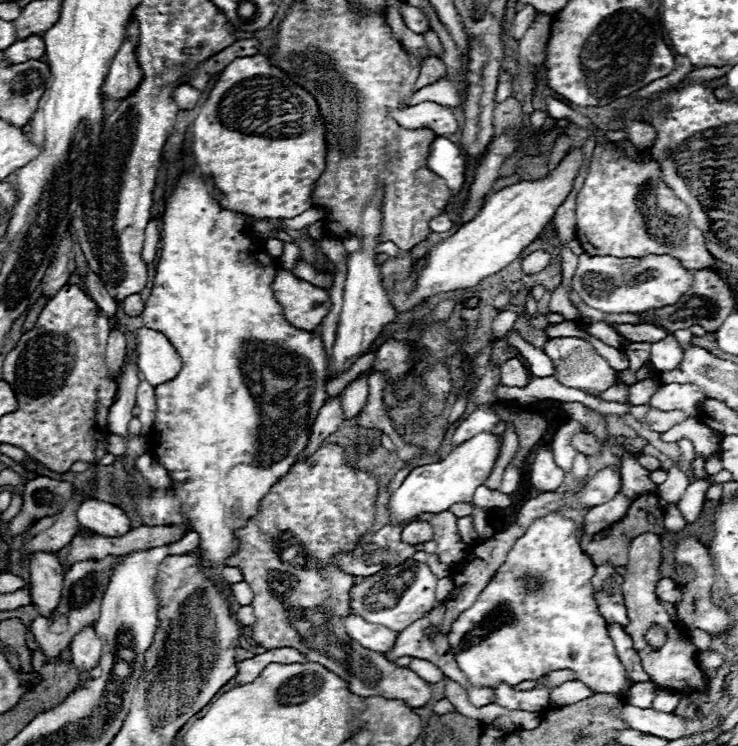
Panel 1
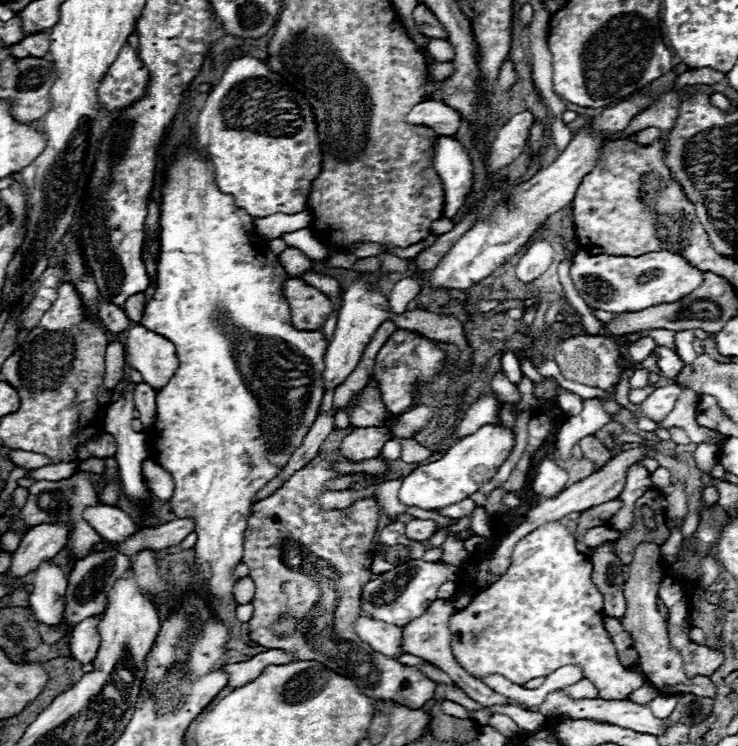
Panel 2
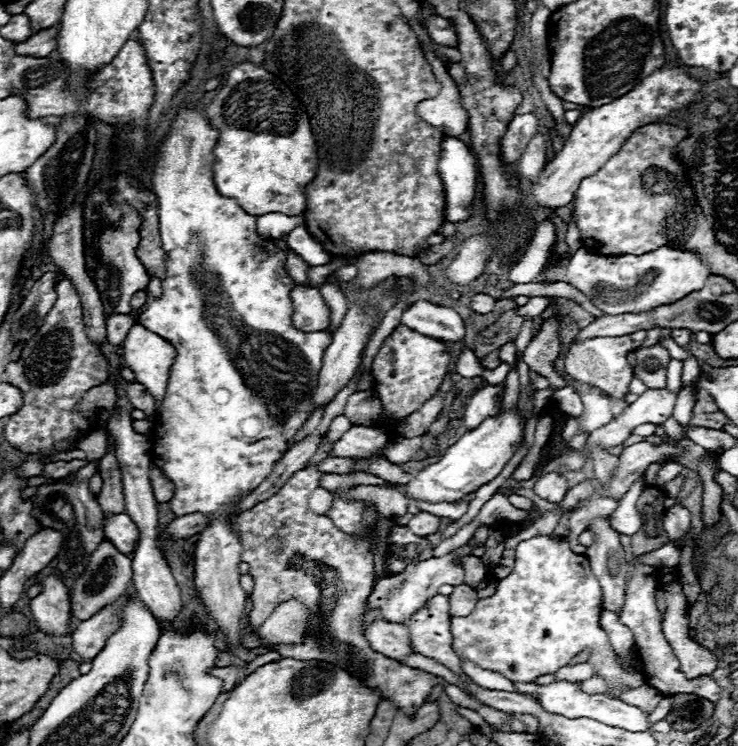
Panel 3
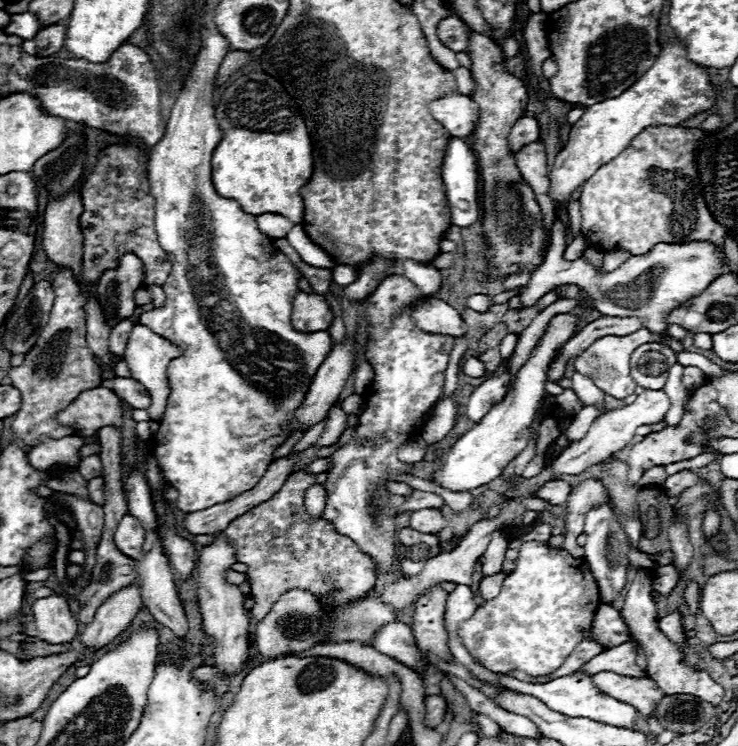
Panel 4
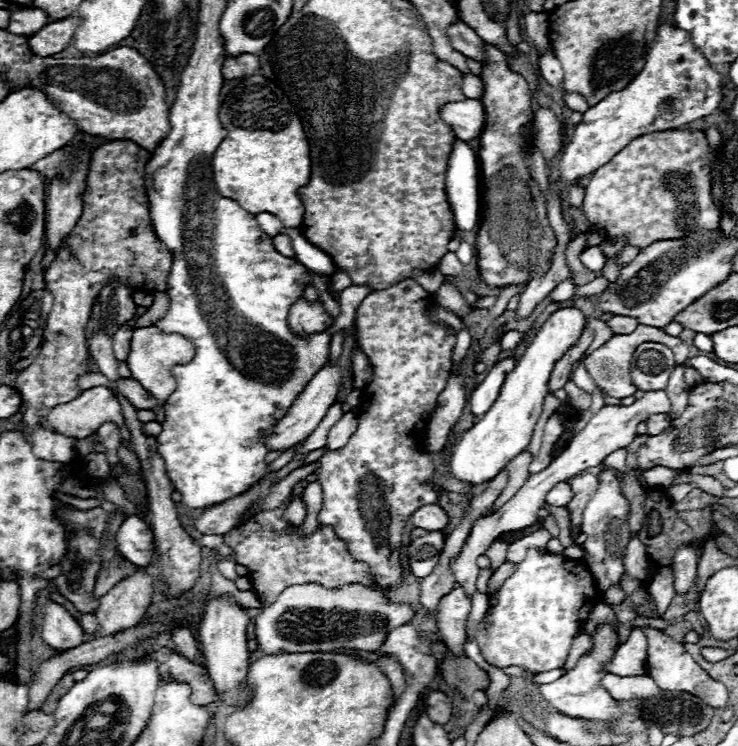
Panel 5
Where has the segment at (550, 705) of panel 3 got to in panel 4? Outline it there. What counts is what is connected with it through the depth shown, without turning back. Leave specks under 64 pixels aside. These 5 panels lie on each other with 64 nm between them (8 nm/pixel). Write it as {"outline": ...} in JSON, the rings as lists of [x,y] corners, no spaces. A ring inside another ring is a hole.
{"outline":[[[578,672],[564,676],[564,678],[556,678],[548,684],[530,684],[530,682],[522,682],[522,680],[516,680],[516,678],[510,678],[510,676],[502,676],[502,674],[500,674],[500,680],[504,684],[510,684],[510,688],[520,692],[520,694],[536,696],[550,710],[560,712],[568,718],[590,718],[590,720],[596,720],[596,722],[602,722],[602,724],[608,724],[608,726],[618,726],[618,728],[632,728],[634,722],[636,722],[636,708],[634,706],[630,706],[626,702],[618,702],[608,694],[602,694],[598,688],[592,686],[590,676],[584,676],[584,674],[578,674]]]}

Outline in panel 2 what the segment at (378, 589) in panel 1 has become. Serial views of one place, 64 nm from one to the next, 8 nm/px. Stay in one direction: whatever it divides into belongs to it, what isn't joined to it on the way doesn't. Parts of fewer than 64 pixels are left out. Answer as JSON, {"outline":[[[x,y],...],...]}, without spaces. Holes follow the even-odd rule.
{"outline":[[[408,560],[394,570],[378,574],[366,586],[362,586],[360,594],[360,612],[372,620],[380,620],[386,624],[394,624],[404,628],[410,620],[422,616],[426,608],[436,600],[436,590],[444,580],[452,580],[458,584],[462,568],[446,566],[444,562],[422,562],[422,560]]]}

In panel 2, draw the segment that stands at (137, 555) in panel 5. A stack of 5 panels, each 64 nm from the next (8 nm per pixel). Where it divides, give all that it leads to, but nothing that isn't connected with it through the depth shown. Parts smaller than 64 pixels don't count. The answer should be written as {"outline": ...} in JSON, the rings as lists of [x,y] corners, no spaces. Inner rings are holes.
{"outline":[[[104,504],[88,506],[88,508],[84,508],[82,518],[90,526],[94,526],[94,530],[98,530],[98,534],[102,534],[102,538],[106,538],[110,542],[122,542],[122,538],[128,538],[138,528],[132,522],[132,518],[116,506],[104,506]]]}

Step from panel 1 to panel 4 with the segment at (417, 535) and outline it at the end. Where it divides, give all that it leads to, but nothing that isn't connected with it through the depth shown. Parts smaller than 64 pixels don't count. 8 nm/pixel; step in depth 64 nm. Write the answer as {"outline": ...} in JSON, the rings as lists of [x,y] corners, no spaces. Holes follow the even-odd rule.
{"outline":[[[416,510],[410,518],[410,528],[422,534],[436,534],[446,526],[446,520],[440,510]]]}

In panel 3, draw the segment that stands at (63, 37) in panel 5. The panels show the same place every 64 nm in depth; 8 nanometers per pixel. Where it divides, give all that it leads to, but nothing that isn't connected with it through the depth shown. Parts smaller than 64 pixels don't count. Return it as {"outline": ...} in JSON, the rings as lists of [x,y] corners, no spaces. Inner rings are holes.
{"outline":[[[52,26],[52,28],[32,34],[28,40],[16,44],[14,50],[16,50],[16,54],[22,54],[22,56],[46,58],[56,48],[56,36],[58,36],[58,28]]]}

